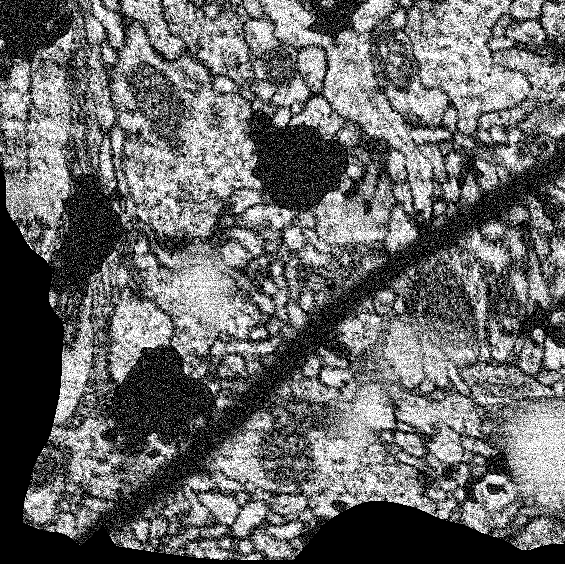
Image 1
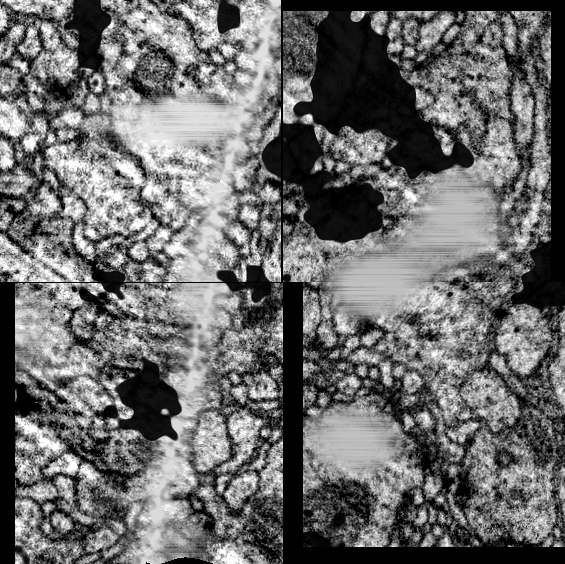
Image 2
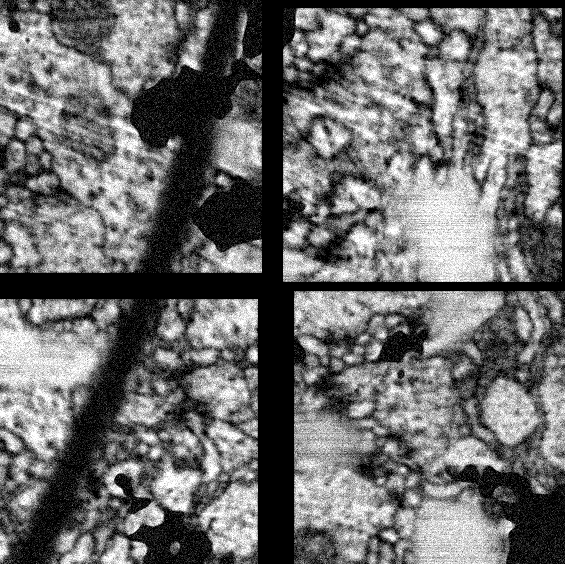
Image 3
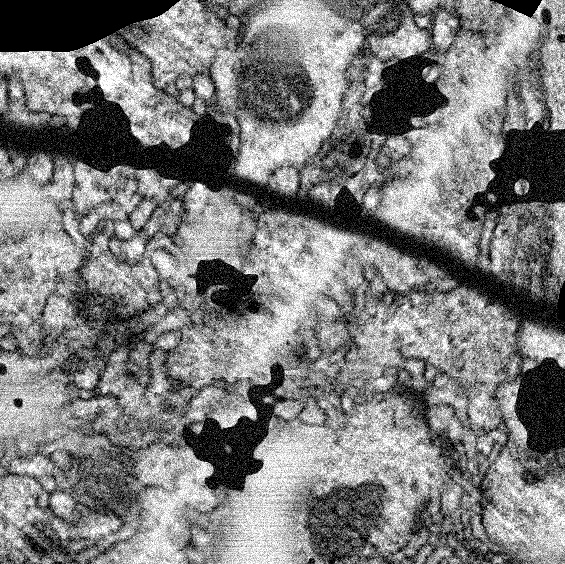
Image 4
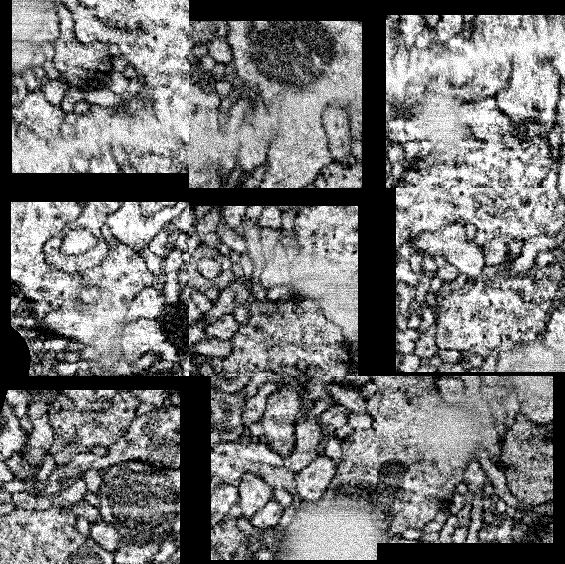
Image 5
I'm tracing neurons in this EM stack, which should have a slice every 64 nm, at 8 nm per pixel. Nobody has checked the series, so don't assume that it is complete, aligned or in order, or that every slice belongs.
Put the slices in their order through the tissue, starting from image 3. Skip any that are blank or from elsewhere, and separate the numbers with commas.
3, 2, 4, 5, 1

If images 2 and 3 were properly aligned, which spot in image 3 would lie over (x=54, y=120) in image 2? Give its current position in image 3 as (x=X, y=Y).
(x=3, y=178)

